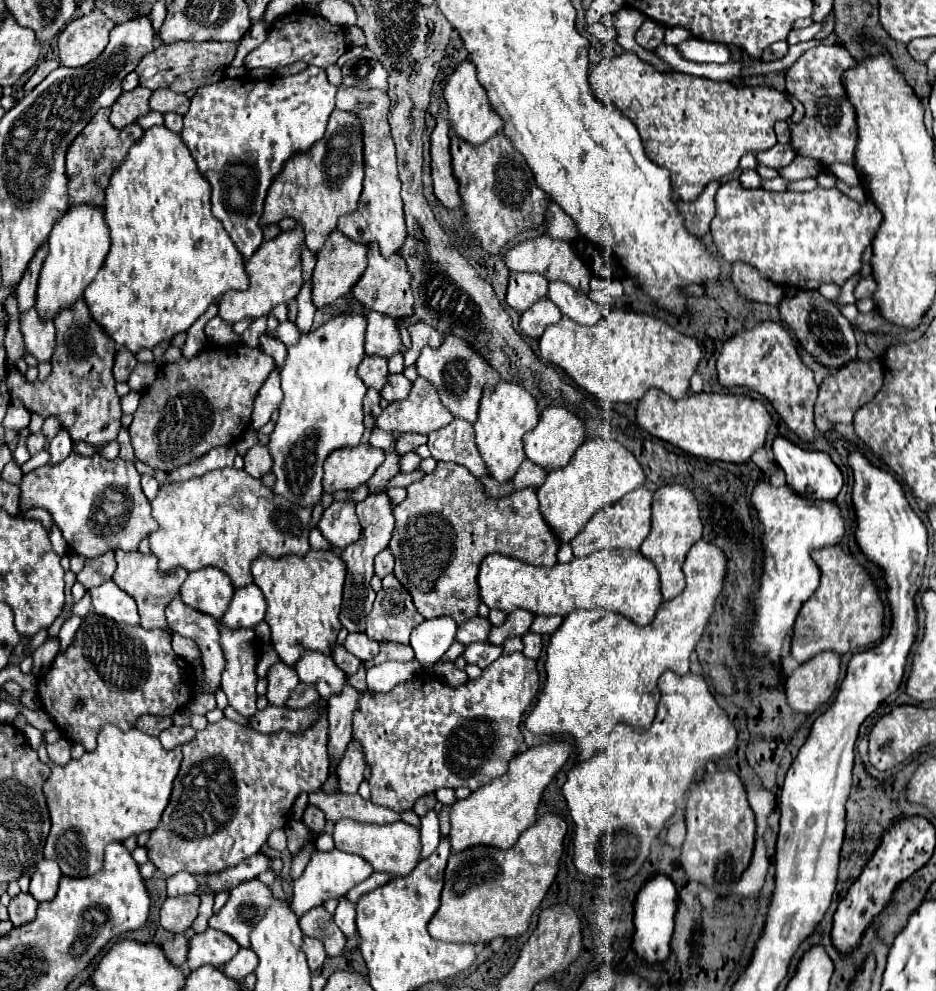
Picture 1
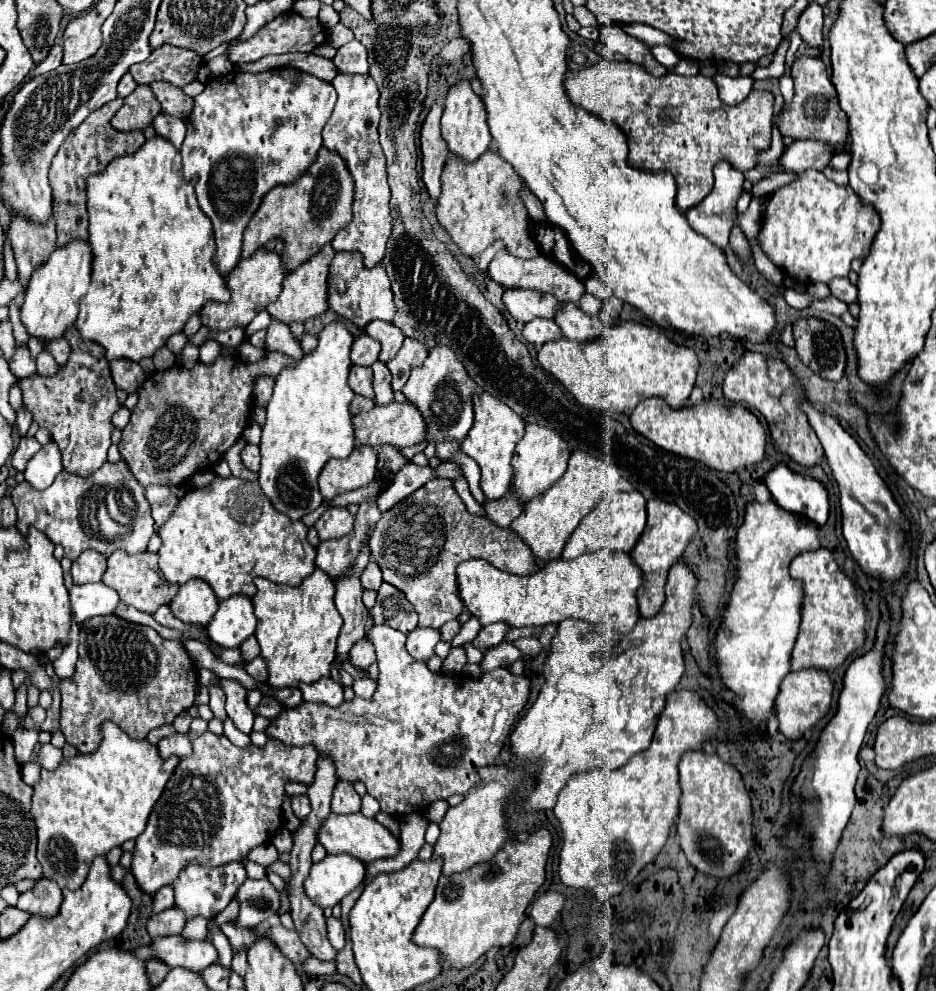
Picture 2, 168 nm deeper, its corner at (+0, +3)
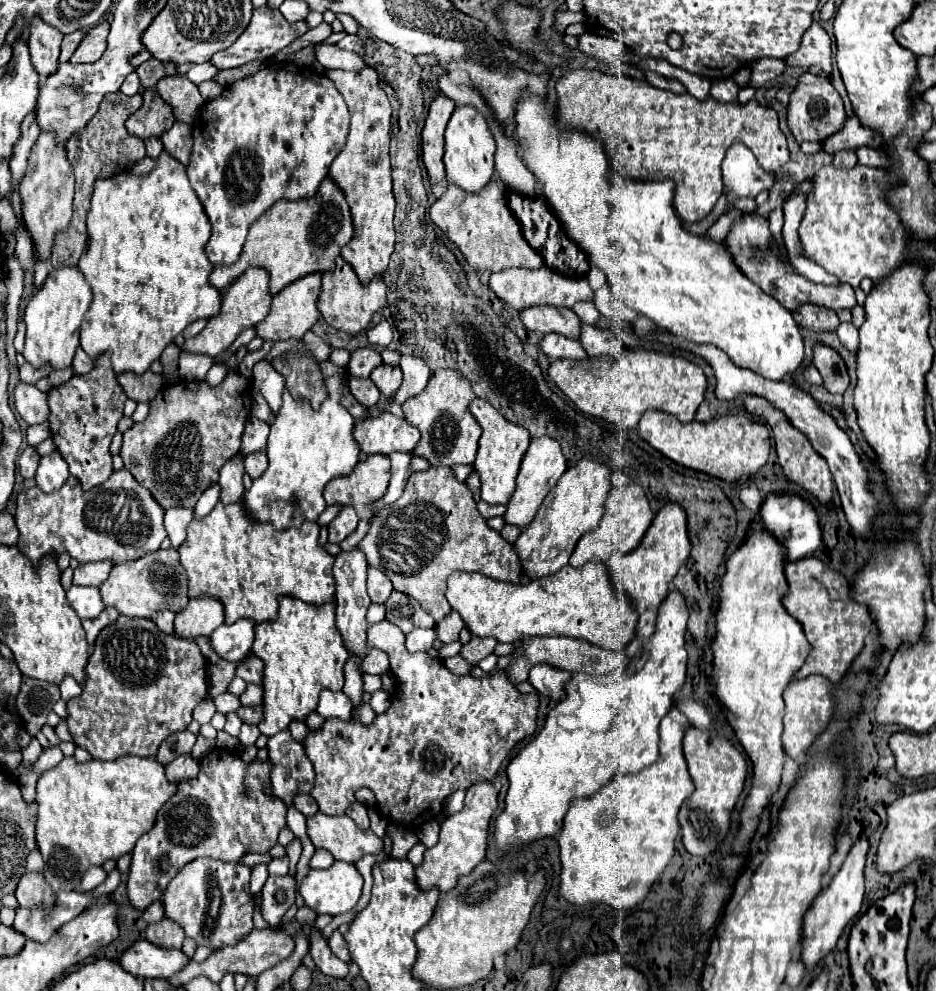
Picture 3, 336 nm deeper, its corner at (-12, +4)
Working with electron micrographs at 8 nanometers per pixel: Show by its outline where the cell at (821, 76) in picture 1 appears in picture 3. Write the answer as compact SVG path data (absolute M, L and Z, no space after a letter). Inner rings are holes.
M804 72L798 78L798 86L790 94L790 104L788 104L788 128L792 130L794 138L798 142L804 142L804 140L820 142L820 140L840 132L844 128L846 120L848 120L848 114L844 110L844 102L840 98L840 94L836 92L834 84L830 82L830 78L822 76L822 74Z

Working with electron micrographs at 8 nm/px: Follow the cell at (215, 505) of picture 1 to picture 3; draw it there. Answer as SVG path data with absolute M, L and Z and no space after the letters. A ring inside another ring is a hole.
M242 498L234 504L218 502L216 508L204 516L194 518L188 526L188 536L184 544L178 548L180 564L188 576L188 596L210 594L224 602L226 622L232 624L238 618L252 618L256 624L264 620L272 620L278 610L278 596L294 596L308 604L334 602L334 578L332 564L334 556L330 556L318 542L320 526L316 522L304 524L300 528L276 530L270 522L252 520L248 510L242 504Z

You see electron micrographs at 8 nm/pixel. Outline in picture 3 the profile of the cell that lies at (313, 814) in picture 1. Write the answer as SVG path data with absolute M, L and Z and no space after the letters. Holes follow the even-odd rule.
M298 794L294 796L294 806L304 814L304 816L312 816L318 812L318 804L310 794Z

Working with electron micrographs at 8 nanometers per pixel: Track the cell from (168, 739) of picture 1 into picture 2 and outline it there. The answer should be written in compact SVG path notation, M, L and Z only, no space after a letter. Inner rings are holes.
M176 733L176 735L166 737L164 741L160 741L158 751L160 751L160 757L166 757L166 759L172 757L172 755L176 755L178 759L184 759L184 757L192 755L192 745L190 745L186 735Z

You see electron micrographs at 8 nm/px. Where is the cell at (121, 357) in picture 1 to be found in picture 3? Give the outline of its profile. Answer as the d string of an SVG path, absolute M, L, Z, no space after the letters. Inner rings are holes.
M146 370L144 374L124 372L118 376L118 382L128 394L128 398L136 402L150 402L162 388L162 374L154 374L152 370Z

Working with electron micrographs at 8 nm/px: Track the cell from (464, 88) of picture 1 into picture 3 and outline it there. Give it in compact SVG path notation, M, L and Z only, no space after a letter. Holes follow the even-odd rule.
M458 106L446 128L446 176L450 184L464 188L466 192L478 192L494 176L494 152L496 142L486 124L486 118L474 106Z

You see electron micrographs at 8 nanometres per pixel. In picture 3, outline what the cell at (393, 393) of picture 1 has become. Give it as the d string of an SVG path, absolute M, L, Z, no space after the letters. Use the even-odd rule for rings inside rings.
M380 364L372 374L370 374L372 382L378 386L378 390L386 396L392 398L394 392L400 388L402 384L402 370L400 366L388 366L388 364Z

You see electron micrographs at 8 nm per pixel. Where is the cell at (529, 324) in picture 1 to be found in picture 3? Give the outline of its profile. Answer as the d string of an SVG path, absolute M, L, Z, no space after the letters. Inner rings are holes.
M556 332L546 334L540 340L540 348L550 358L576 358L576 360L586 358L586 352L584 352L580 340L574 340L568 336L558 336Z

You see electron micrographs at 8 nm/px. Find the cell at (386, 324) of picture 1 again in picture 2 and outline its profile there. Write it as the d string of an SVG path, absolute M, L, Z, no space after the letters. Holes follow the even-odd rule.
M362 335L352 343L352 351L350 351L352 365L370 367L378 359L378 353L380 353L380 343L368 335Z

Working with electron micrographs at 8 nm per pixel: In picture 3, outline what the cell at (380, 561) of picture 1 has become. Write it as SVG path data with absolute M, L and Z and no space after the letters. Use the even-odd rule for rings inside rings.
M368 568L368 596L372 602L384 604L392 592L392 582L388 576L376 568Z

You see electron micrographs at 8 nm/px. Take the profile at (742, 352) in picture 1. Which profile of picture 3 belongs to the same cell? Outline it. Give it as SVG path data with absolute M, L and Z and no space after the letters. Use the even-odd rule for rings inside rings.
M748 394L744 398L744 408L766 420L766 424L772 428L772 436L774 436L774 444L776 444L776 452L778 452L778 462L784 470L784 476L802 486L806 492L812 492L822 504L828 504L832 500L832 488L834 488L834 480L830 474L830 468L826 464L826 460L812 448L812 444L808 442L808 436L804 432L800 432L796 426L792 426L792 422L786 418L786 414L782 410L778 410L776 406L772 406L766 398L756 396L756 394Z

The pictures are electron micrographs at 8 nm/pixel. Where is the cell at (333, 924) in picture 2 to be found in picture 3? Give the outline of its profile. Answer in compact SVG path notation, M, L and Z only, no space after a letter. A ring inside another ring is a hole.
M334 930L334 934L330 936L330 948L332 948L332 952L340 958L340 960L344 960L344 962L350 962L350 952L348 952L348 942L344 940L344 936L342 936L342 932L340 930Z

